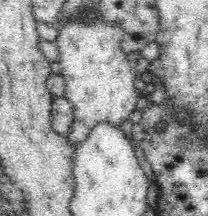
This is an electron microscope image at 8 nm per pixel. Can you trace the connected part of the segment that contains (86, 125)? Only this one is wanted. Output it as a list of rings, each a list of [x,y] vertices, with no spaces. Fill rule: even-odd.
[[[84,20],[68,21],[55,39],[64,78],[63,96],[74,108],[74,117],[66,135],[74,149],[96,124],[106,122],[120,127],[136,110],[141,95],[134,86],[136,73],[132,64],[120,50],[120,39],[120,28],[109,27],[108,24],[87,24]]]

